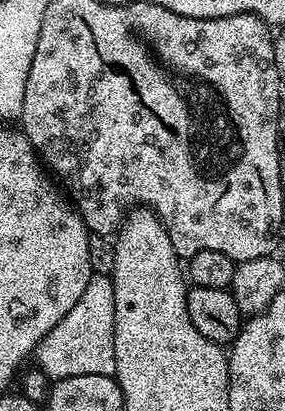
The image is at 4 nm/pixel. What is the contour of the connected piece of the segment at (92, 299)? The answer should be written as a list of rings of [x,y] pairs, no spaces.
[[[92,273],[89,285],[81,292],[77,305],[49,329],[33,356],[38,370],[44,371],[48,379],[64,379],[65,377],[85,377],[89,373],[114,376],[115,354],[113,353],[113,281],[110,275]]]

